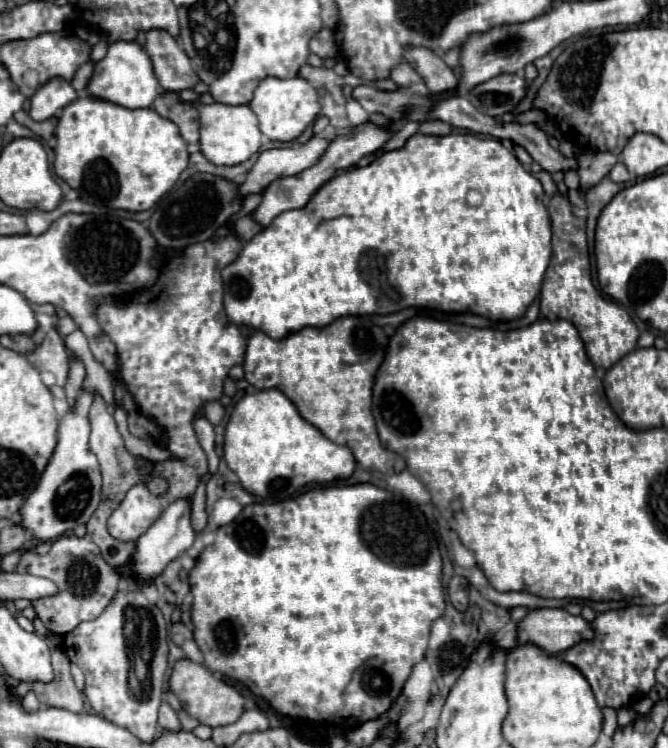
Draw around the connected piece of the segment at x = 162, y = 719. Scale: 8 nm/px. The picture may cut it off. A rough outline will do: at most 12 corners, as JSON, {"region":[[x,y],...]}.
{"region":[[160,704],[158,724],[164,730],[178,732],[182,728],[178,714]]}

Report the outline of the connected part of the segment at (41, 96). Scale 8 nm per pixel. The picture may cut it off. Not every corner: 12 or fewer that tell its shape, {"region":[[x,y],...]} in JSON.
{"region":[[52,78],[30,98],[30,116],[48,120],[78,98],[64,78]]}

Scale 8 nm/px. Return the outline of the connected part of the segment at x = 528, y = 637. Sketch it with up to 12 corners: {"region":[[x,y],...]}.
{"region":[[540,608],[518,624],[518,642],[562,654],[592,640],[590,622]]}

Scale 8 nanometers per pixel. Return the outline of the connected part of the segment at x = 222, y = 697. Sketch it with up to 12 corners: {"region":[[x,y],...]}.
{"region":[[178,660],[170,690],[210,728],[232,724],[244,698],[206,666]]}

